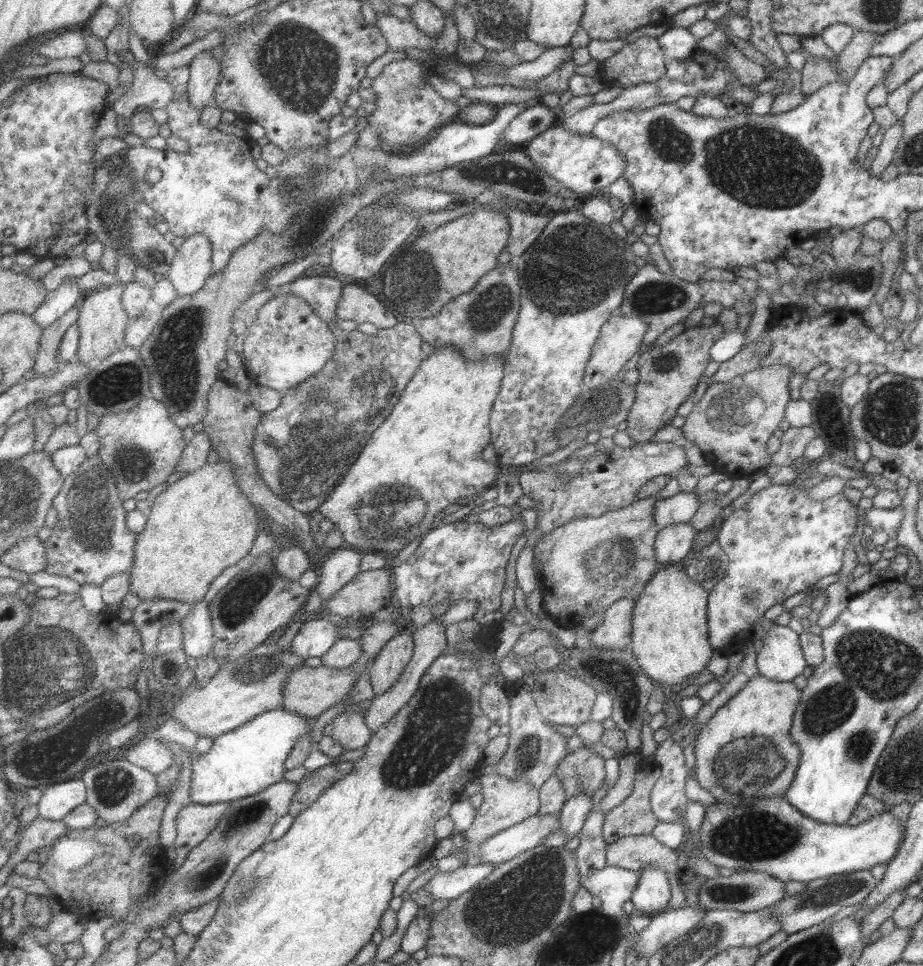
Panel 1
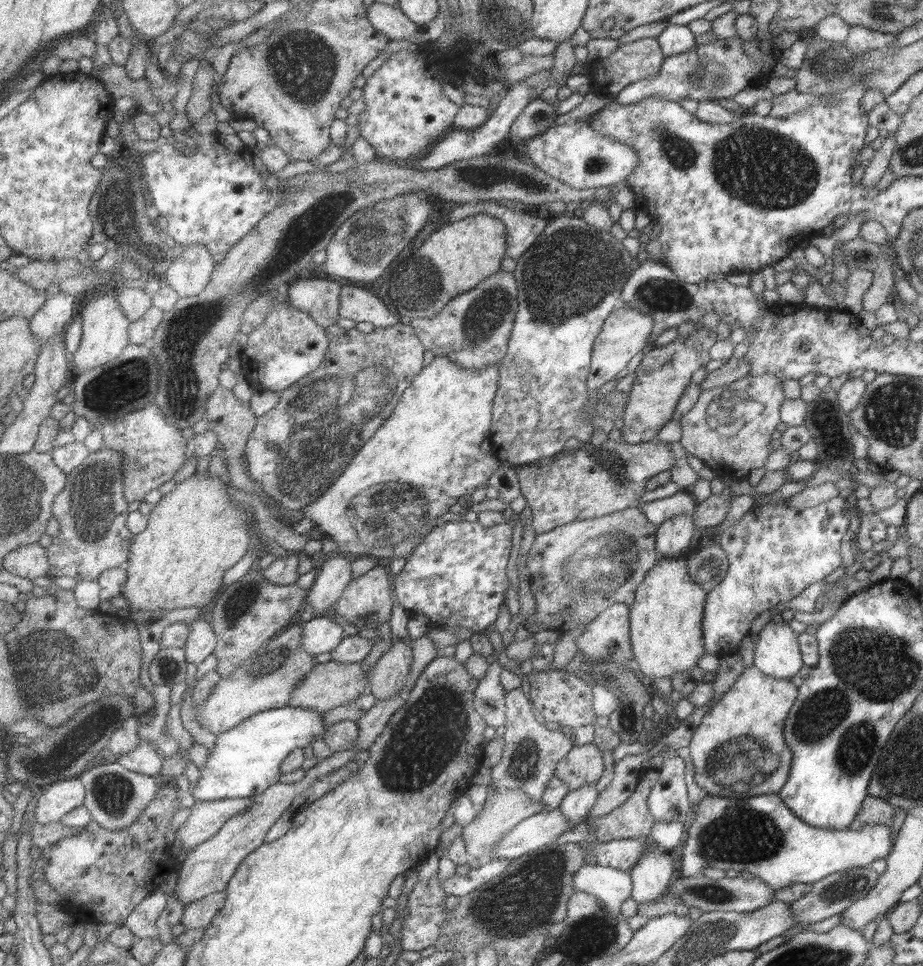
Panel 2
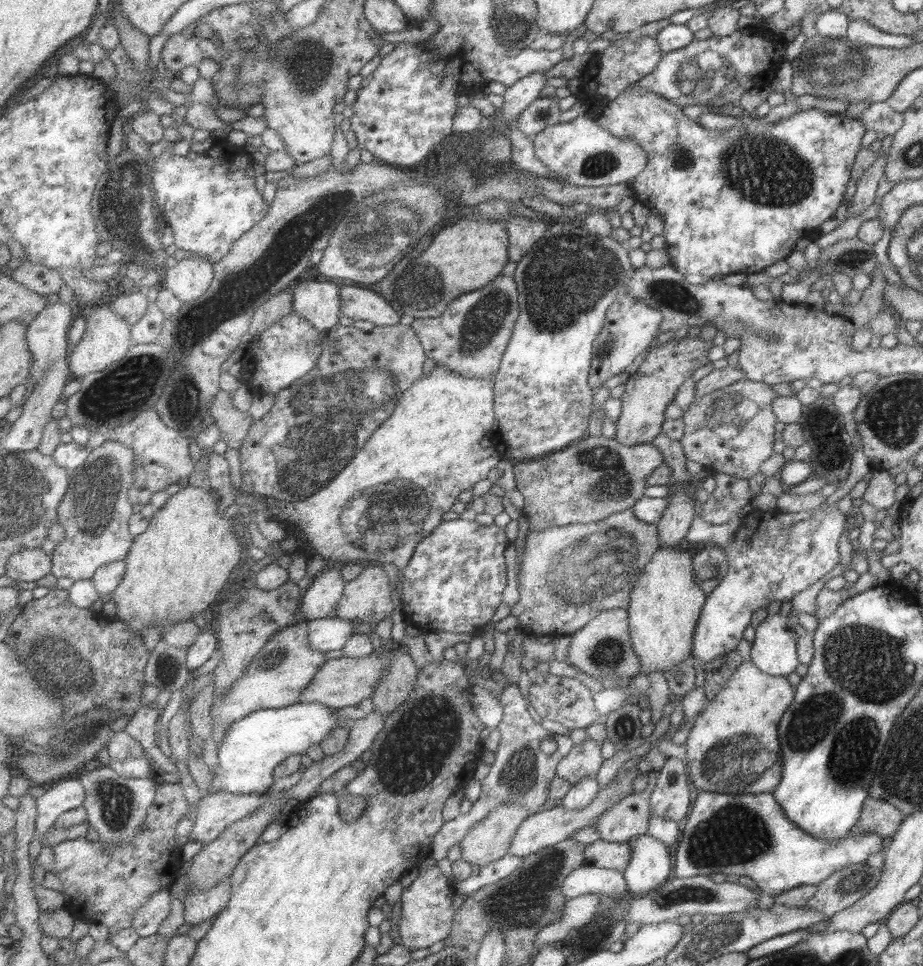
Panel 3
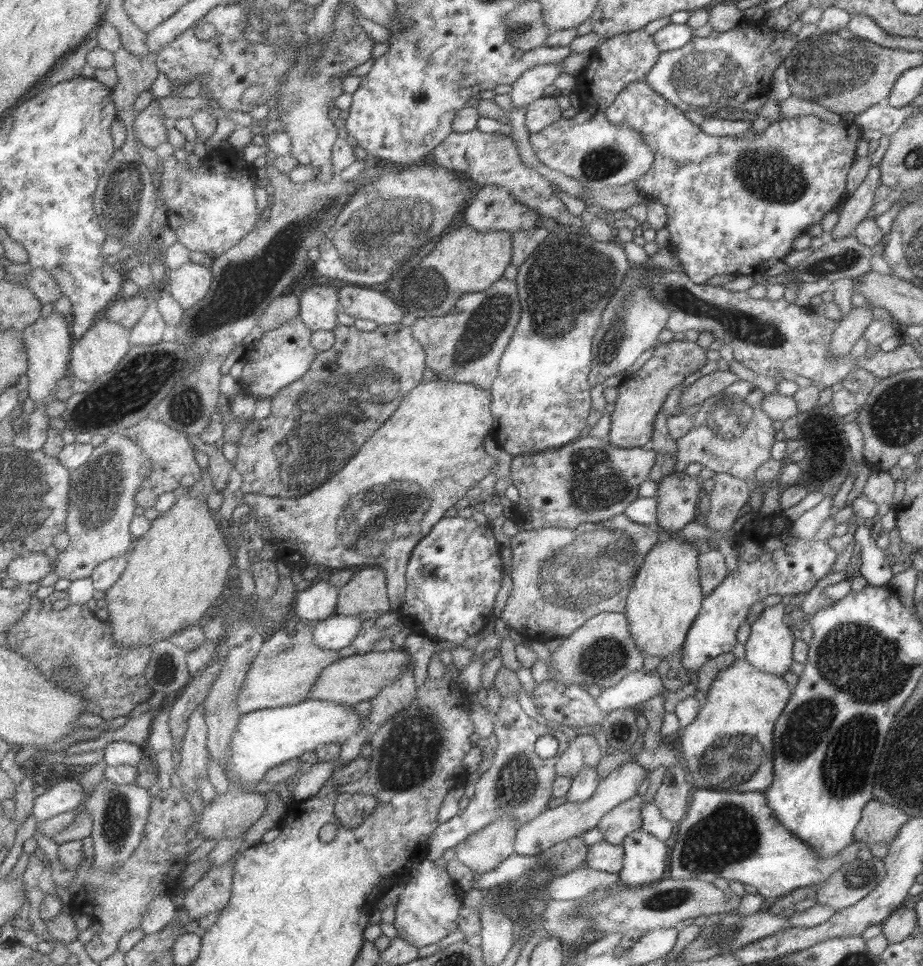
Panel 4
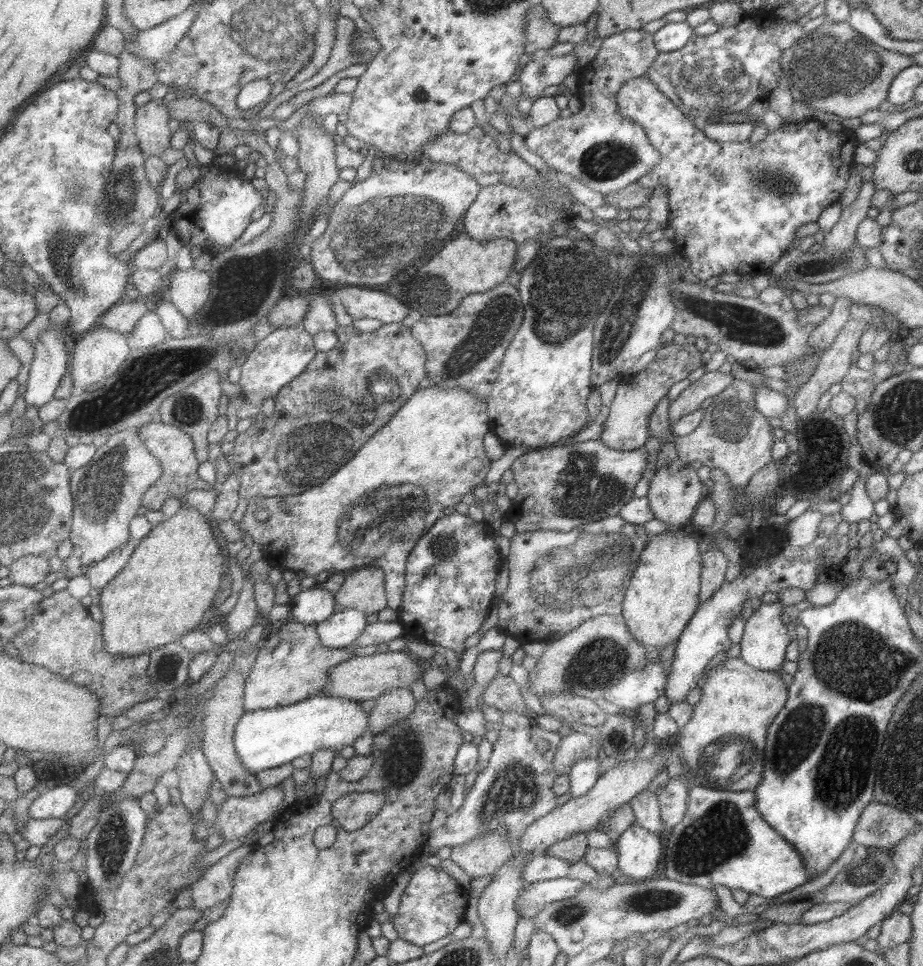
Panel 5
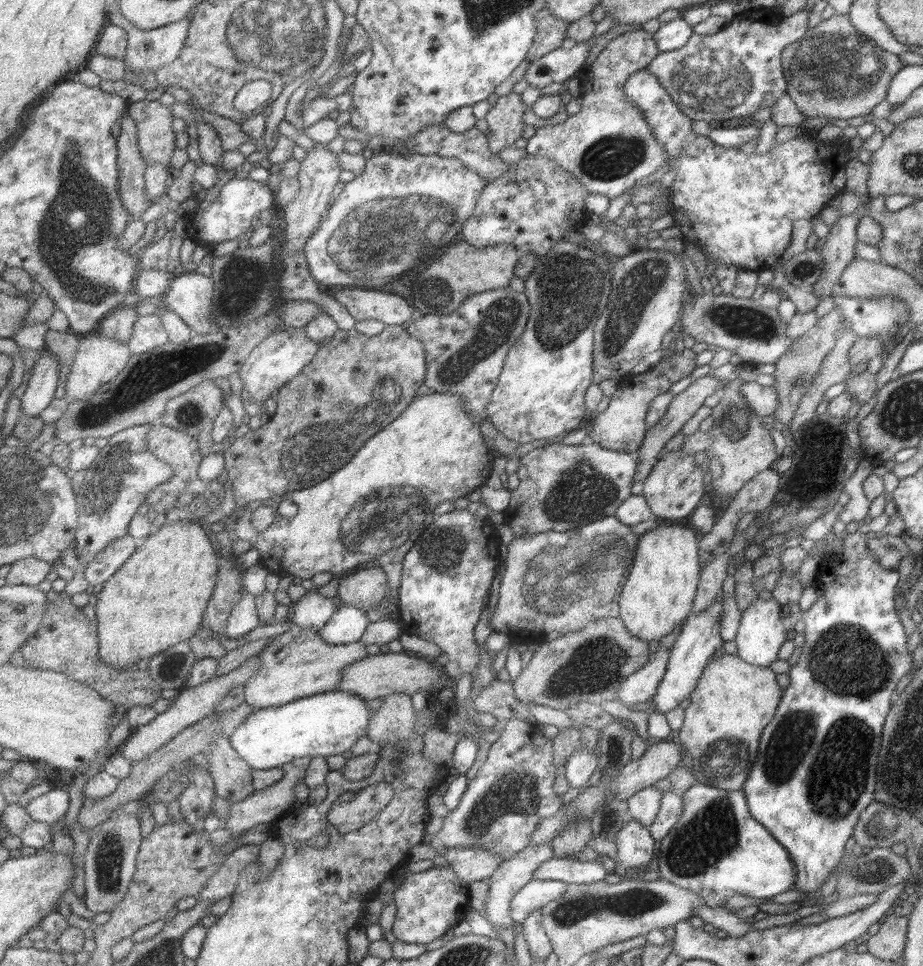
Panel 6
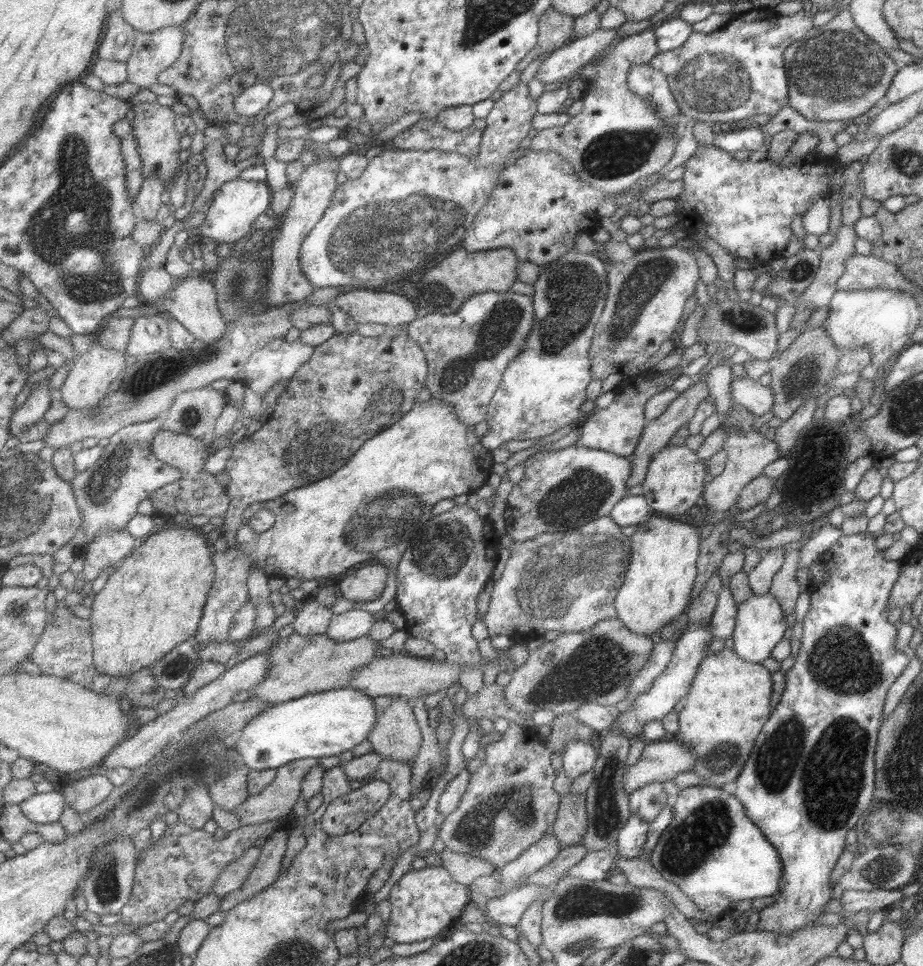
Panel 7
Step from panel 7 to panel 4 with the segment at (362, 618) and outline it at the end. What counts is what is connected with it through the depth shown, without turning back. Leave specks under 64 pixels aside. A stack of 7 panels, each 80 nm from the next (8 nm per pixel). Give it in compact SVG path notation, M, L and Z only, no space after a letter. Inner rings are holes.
M335 614L314 626L315 640L323 648L343 650L359 636L363 621L359 615Z

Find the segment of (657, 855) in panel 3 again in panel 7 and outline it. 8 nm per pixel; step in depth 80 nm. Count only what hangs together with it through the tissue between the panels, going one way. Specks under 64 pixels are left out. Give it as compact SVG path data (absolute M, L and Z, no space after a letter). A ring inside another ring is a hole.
M636 814L629 815L625 825L618 831L615 846L621 857L632 859L640 856L645 844L649 823Z

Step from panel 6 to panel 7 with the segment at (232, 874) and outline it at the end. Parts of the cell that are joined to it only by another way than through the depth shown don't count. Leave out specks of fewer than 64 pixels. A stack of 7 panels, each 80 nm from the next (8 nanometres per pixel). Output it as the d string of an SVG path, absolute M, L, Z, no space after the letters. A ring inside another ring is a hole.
M257 846L246 850L241 858L234 860L232 864L221 873L212 893L225 898L233 891L239 890L246 883L251 871L258 863L261 853L262 848L257 848Z

